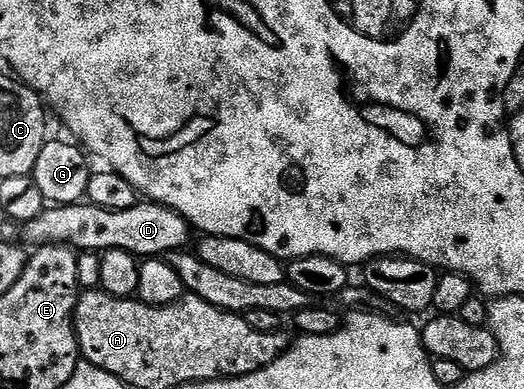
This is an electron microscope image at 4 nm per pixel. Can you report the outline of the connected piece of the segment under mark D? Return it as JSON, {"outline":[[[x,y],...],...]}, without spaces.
{"outline":[[[90,202],[56,204],[44,207],[37,218],[22,225],[22,243],[27,246],[65,244],[79,252],[104,253],[109,250],[125,250],[140,258],[163,258],[169,252],[188,247],[193,235],[191,224],[172,208],[154,202],[140,202],[129,210],[105,210]]]}

